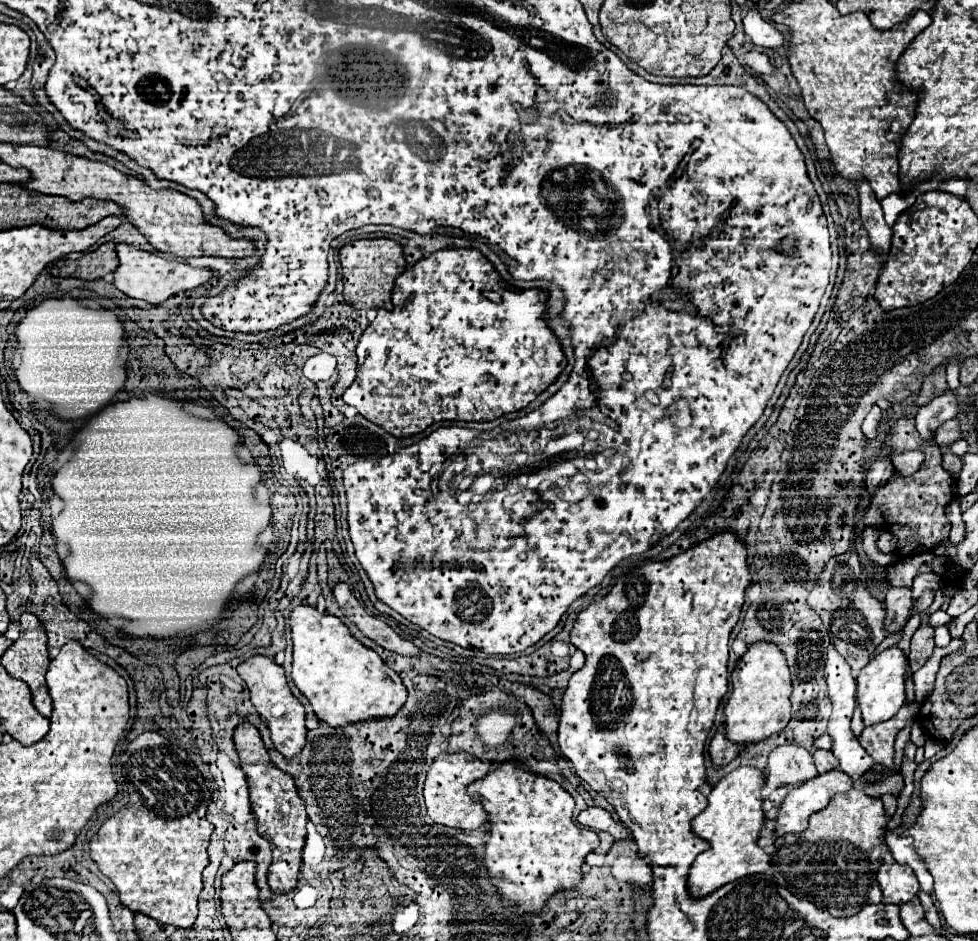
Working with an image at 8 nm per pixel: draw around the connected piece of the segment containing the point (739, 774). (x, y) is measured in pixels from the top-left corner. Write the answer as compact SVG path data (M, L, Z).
M743 766L729 772L717 786L713 786L707 796L709 806L705 812L691 820L691 830L695 836L709 842L709 850L701 852L691 864L687 876L687 888L693 898L705 898L711 892L719 890L723 884L729 884L737 878L759 874L769 868L769 854L757 846L757 834L765 824L765 814L761 810L761 788L765 778L757 768Z

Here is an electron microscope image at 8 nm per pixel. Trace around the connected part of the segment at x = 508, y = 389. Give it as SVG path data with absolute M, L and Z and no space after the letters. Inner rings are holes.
M461 248L461 250L439 250L433 252L427 258L421 258L417 264L407 268L397 280L393 288L393 310L377 310L377 318L367 326L363 336L359 338L357 344L357 356L359 356L359 368L357 368L357 380L345 390L343 400L349 406L355 406L361 416L371 420L373 424L381 426L385 432L393 436L411 436L417 432L423 432L435 422L443 420L463 420L463 422L481 422L481 420L495 420L503 414L517 412L525 408L529 402L533 402L547 386L555 382L555 378L563 372L567 358L561 350L561 342L557 336L551 332L545 312L547 312L547 298L549 294L539 288L529 288L529 290L517 290L513 286L505 286L493 264L475 248ZM483 290L497 292L501 296L501 302L495 304L483 296Z

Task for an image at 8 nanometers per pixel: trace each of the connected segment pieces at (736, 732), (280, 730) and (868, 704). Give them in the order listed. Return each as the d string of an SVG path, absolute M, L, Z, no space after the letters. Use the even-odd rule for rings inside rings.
M767 642L753 644L731 672L731 694L725 704L725 736L735 744L757 744L781 732L791 720L791 678L783 652Z
M251 656L251 658L247 658L245 662L241 662L237 666L237 672L245 680L245 684L247 684L249 692L251 692L251 702L257 708L261 720L271 730L271 740L273 740L275 748L285 758L297 756L303 750L305 736L307 736L307 728L305 728L305 708L293 696L293 692L289 690L283 666L277 666L275 660L273 658L267 658L267 656Z
M891 646L877 654L863 670L857 674L857 704L861 708L861 718L865 726L873 726L893 718L899 708L905 704L905 674L907 658L897 646Z

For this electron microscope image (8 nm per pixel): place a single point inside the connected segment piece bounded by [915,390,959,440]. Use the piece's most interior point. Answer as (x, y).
(929, 418)

